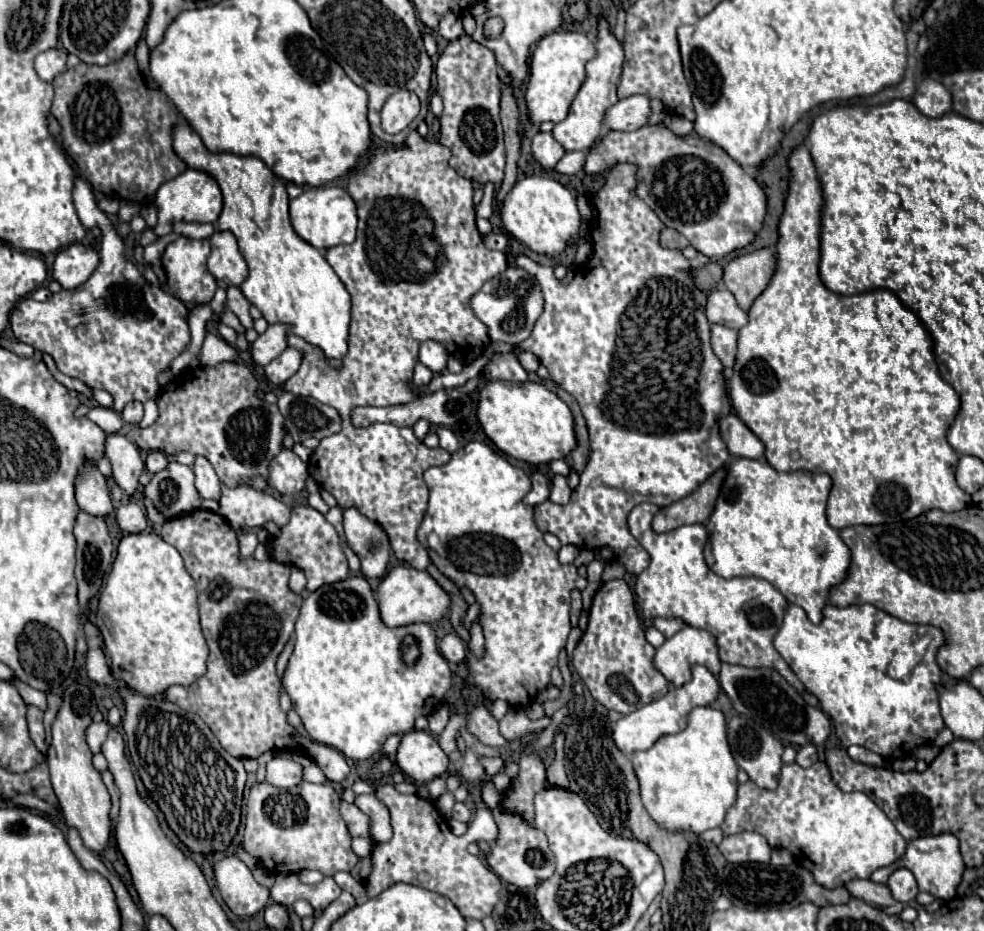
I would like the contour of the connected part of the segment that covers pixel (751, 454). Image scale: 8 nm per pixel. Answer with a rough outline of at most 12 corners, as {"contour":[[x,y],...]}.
{"contour":[[736,413],[720,419],[732,457],[762,459],[762,441]]}

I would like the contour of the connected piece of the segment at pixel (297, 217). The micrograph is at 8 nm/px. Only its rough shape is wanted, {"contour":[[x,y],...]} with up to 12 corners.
{"contour":[[336,185],[290,201],[294,231],[316,249],[354,243],[356,203]]}

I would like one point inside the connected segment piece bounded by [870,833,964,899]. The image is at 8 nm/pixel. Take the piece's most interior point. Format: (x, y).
(935, 860)

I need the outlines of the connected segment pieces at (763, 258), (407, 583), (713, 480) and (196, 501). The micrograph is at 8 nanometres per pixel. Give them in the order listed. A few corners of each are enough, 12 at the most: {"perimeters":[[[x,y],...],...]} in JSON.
{"perimeters":[[[758,249],[724,267],[724,285],[748,311],[774,273]],[[396,565],[376,589],[388,627],[434,623],[448,595],[426,571]],[[718,469],[694,493],[662,507],[652,531],[708,521],[722,481]],[[170,461],[144,487],[166,519],[200,507],[194,473]]]}

